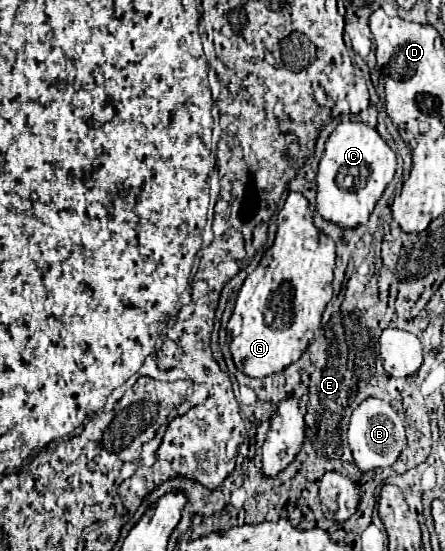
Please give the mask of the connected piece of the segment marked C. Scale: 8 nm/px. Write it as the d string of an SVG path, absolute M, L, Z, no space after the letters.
M342 122L326 142L326 152L318 168L318 204L316 212L340 228L366 224L376 202L392 182L396 172L396 154L382 140L376 128L360 122Z

